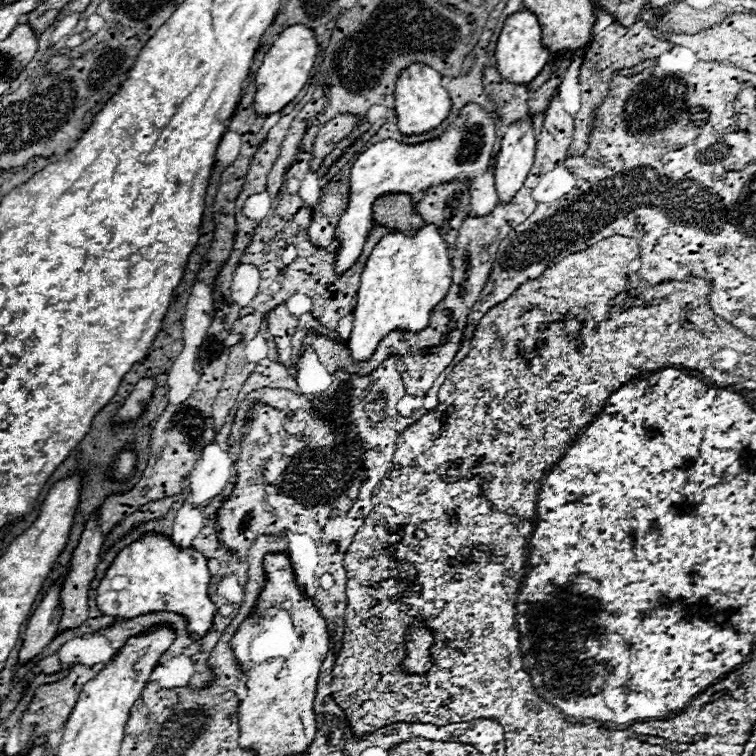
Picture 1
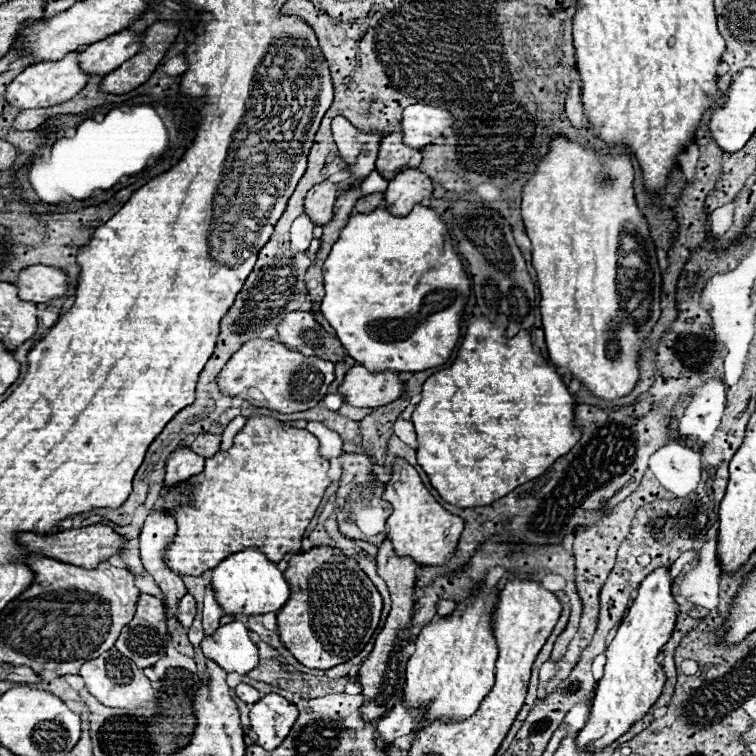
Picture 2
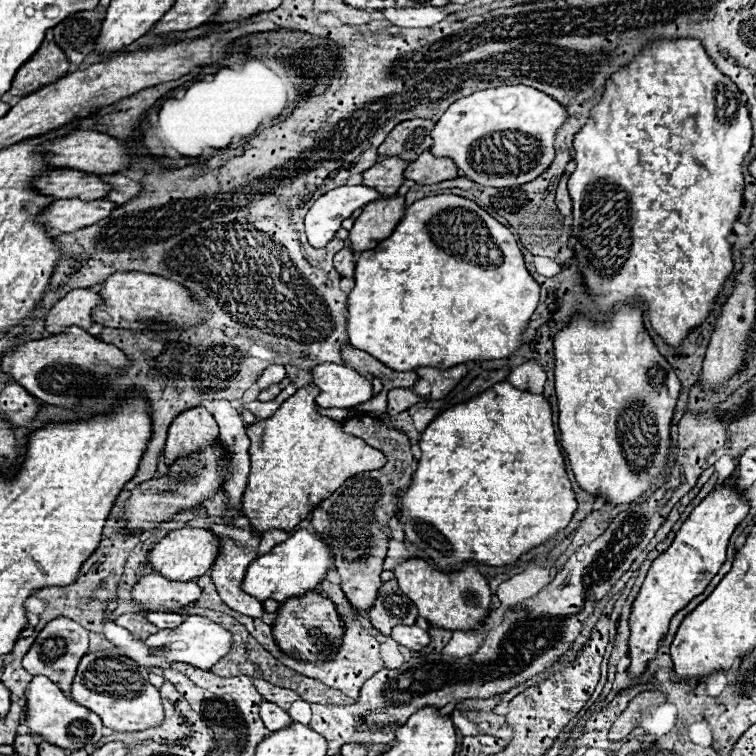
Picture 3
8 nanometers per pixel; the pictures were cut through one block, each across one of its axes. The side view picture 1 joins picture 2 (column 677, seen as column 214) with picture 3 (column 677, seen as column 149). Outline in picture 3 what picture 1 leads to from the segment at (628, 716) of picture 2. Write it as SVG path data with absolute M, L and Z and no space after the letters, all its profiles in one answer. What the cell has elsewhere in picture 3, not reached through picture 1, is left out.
M728 478L692 510L688 520L678 530L672 546L652 562L630 614L630 676L640 676L646 670L648 660L652 660L658 650L658 642L668 632L672 616L680 612L692 598L702 594L708 582L720 570L726 558L728 540L748 512L750 504L744 490L738 490L734 486L734 478Z

